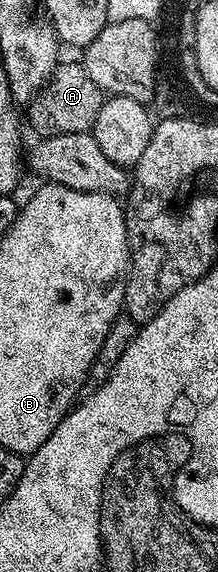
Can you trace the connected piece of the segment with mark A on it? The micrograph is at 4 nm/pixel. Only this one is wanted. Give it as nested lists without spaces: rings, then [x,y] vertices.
[[[60,63],[57,64],[44,86],[37,91],[36,96],[27,102],[26,121],[27,124],[29,121],[37,129],[37,134],[45,137],[67,133],[86,133],[91,130],[94,119],[98,119],[98,111],[104,100],[106,100],[105,94],[98,87],[98,83],[94,83],[94,79],[86,75],[83,64]]]

